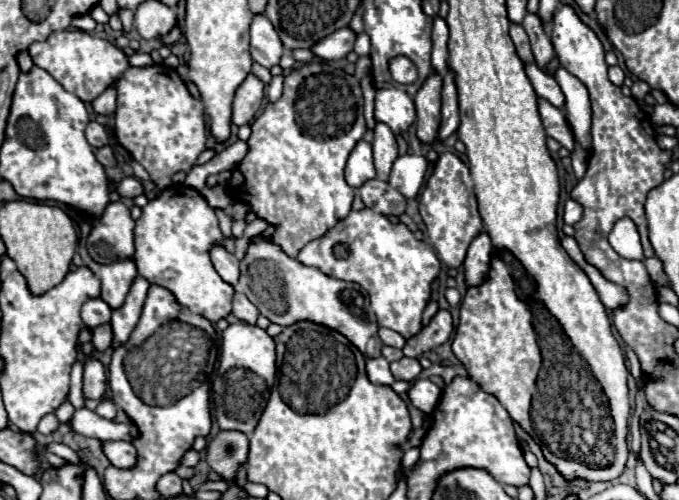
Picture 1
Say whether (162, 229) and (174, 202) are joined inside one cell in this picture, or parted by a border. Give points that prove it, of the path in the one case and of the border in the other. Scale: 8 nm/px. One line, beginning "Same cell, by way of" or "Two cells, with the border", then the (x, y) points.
Same cell, by way of (168, 224)

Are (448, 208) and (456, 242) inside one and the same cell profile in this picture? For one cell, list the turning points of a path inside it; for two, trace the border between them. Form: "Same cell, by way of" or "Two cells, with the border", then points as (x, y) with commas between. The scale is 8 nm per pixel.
Same cell, by way of (451, 225), (449, 238)

